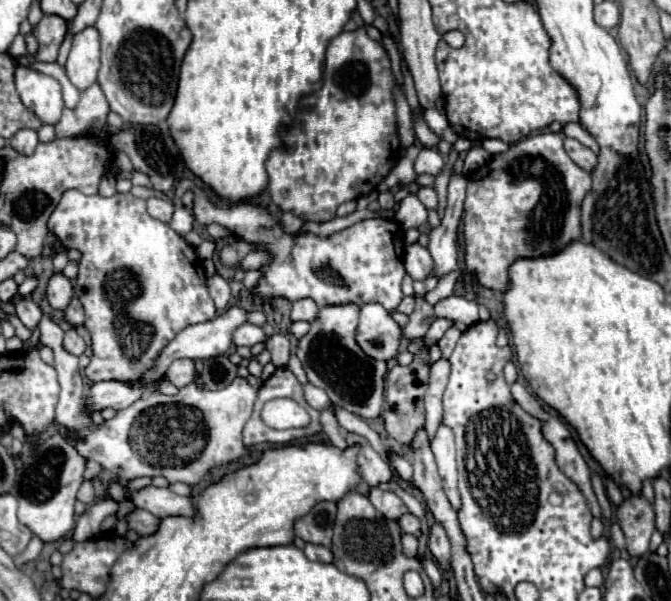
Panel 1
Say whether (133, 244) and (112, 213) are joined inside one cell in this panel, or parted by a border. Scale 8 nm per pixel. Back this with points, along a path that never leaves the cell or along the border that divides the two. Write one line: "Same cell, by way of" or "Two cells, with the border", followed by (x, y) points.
Same cell, by way of (129, 249), (112, 235)

